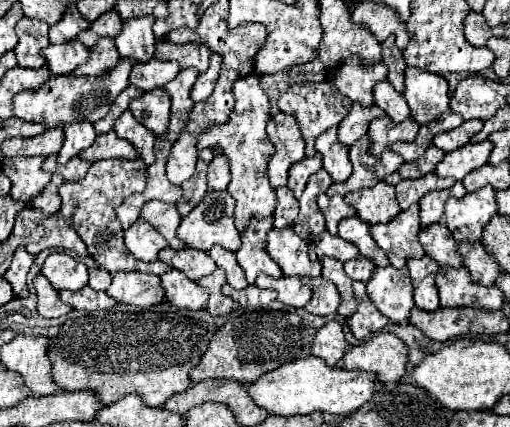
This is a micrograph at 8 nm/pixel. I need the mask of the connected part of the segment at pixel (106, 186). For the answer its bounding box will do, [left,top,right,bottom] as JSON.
[59,159,169,275]

